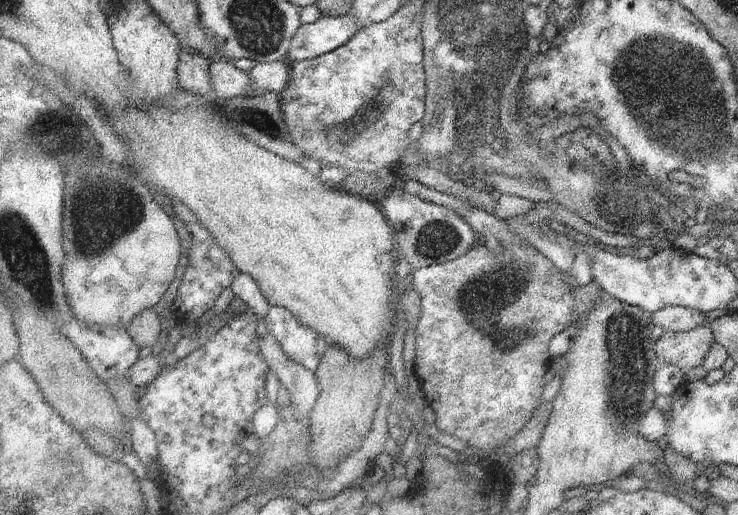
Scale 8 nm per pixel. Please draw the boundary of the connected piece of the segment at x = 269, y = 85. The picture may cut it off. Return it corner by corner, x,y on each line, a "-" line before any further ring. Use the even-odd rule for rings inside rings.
289,58
271,63
259,63
252,69
251,75
257,87
265,90
265,94
272,91
282,94
293,77
292,63

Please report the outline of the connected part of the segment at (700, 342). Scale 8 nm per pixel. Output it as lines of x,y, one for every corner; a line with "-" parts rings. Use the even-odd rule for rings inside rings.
708,324
689,331
668,331
655,342
658,361
686,371
702,366
710,345
716,342

